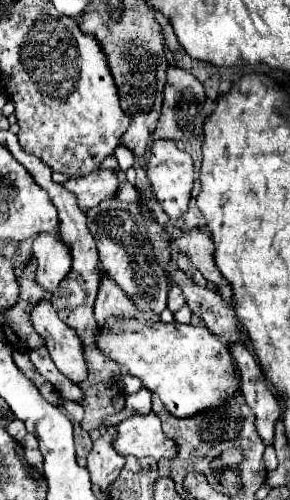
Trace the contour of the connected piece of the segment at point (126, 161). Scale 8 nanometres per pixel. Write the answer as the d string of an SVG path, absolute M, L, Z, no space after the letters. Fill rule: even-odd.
M117 145L117 149L115 149L115 157L117 157L117 163L119 163L119 169L121 169L121 171L131 169L133 163L135 163L133 153L131 153L127 147L121 147L121 145Z

